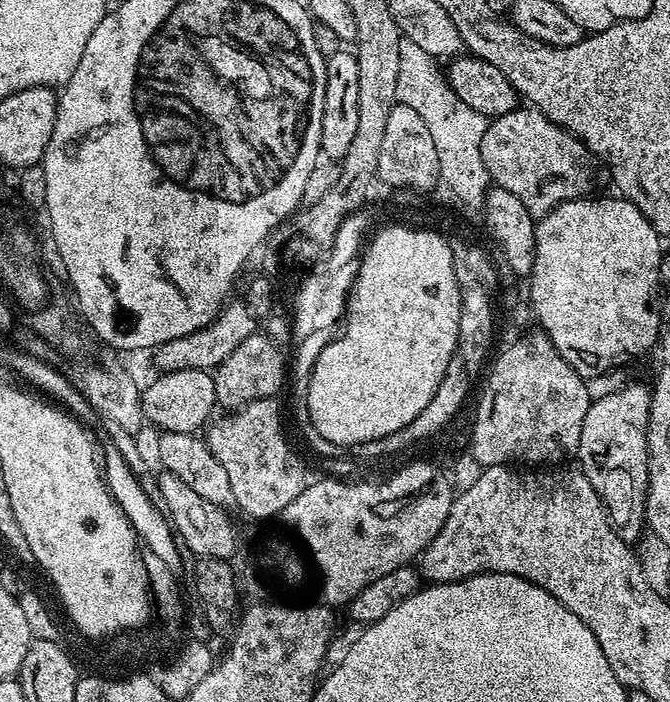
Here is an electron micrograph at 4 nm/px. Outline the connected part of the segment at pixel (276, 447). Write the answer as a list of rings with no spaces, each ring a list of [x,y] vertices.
[[[263,397],[261,400],[250,401],[239,410],[231,414],[224,414],[224,417],[213,419],[207,425],[206,443],[214,458],[222,464],[226,470],[227,477],[230,478],[230,489],[233,491],[233,502],[237,509],[241,508],[248,516],[253,516],[256,520],[271,521],[298,494],[306,487],[304,480],[304,464],[296,457],[296,452],[288,448],[288,440],[284,437],[284,424],[280,421],[279,399],[273,397]]]

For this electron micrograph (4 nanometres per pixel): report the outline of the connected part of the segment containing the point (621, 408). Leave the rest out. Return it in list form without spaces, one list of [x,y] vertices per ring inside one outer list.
[[[629,382],[622,390],[618,390],[618,394],[595,397],[586,410],[586,422],[582,422],[582,438],[574,453],[575,459],[580,459],[579,471],[584,473],[590,486],[594,486],[594,490],[600,495],[612,527],[629,546],[641,539],[642,529],[646,524],[644,507],[648,498],[648,415],[651,405],[649,385],[636,382]]]

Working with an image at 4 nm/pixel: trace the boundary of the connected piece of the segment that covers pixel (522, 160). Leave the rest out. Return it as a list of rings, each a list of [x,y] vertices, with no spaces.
[[[517,106],[510,114],[489,119],[480,147],[489,181],[515,194],[532,217],[550,214],[562,202],[593,195],[598,161],[592,151],[566,128],[559,128],[534,106]]]

